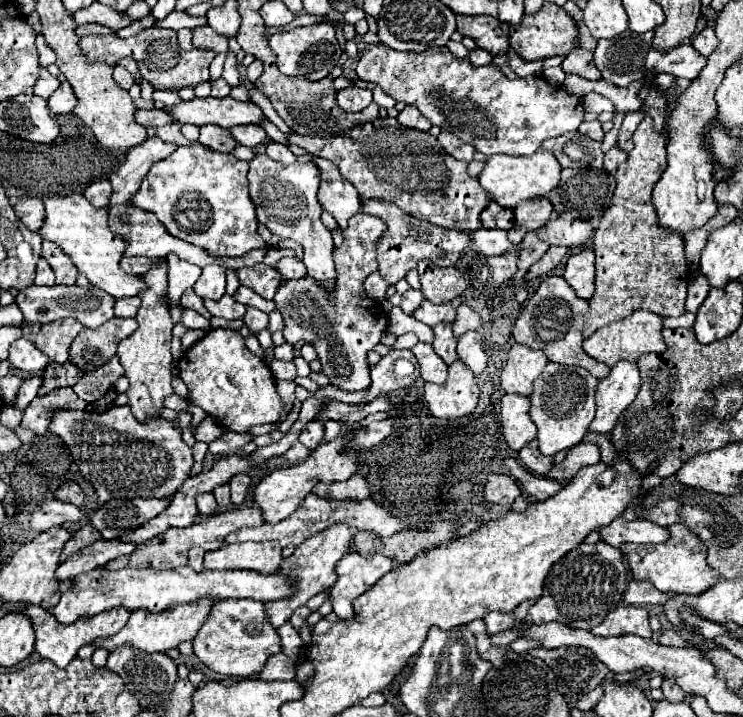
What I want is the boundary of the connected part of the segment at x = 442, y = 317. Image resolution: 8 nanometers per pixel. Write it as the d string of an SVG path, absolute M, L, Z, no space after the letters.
M427 299L421 301L421 305L417 307L417 311L413 313L413 317L429 327L433 325L439 325L441 321L455 321L455 305L453 303L443 303L443 305L437 305L437 303L431 303Z

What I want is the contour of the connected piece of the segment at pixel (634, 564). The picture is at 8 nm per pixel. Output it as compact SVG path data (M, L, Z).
M669 525L669 539L657 545L637 545L637 543L621 543L621 553L627 557L631 575L635 581L649 581L655 589L663 593L703 593L711 585L715 585L717 575L705 563L707 551L703 543L683 525Z

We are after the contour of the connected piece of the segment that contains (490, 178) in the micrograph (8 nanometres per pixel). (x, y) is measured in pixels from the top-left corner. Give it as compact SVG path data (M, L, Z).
M537 149L535 155L529 157L513 157L513 155L491 155L485 161L483 171L479 173L481 187L497 201L501 207L515 207L523 199L547 195L559 183L561 165L553 157L553 153L545 149Z

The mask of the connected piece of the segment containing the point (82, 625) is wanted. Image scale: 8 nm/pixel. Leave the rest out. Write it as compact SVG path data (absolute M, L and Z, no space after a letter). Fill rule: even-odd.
M27 605L21 609L33 623L35 629L35 651L43 657L43 659L51 659L57 667L65 667L79 651L79 647L93 643L95 639L105 639L115 635L129 619L131 611L125 607L113 607L107 609L105 613L99 613L97 617L81 617L81 621L75 621L75 625L61 625L47 609L39 607L39 605Z

